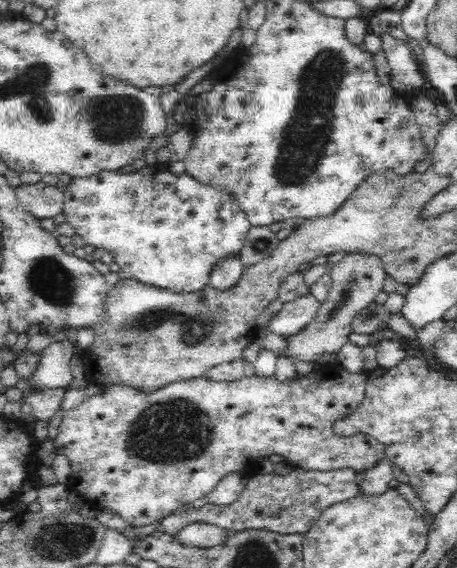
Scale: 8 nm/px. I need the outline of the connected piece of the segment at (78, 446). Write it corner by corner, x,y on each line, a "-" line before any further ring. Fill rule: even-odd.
323,364
308,374
296,373
294,377
286,380
279,380
275,374
262,376
254,374
250,377
242,376
238,380
216,382
207,375
170,382
158,390
138,390
136,386
127,384
114,384
103,388
102,392
88,397
78,406
71,407
63,414
62,422
55,441
56,454
64,454
71,464
72,476
68,482
70,494
74,494
80,502
86,502
97,512
110,510
118,514
128,525
140,527
151,523
159,522
162,518
176,513
183,505
191,505
198,498
206,497
228,474
246,474
246,467
258,466
258,464
269,458
271,454
280,454
285,460
292,462
294,468
305,471
335,471
340,469
352,469
355,474
364,473
372,468
380,458
386,457
384,445
368,435
354,435
341,437
334,434
333,424
340,418
348,416
358,402
362,400
365,392
367,372
356,372
352,374
349,370
338,364

